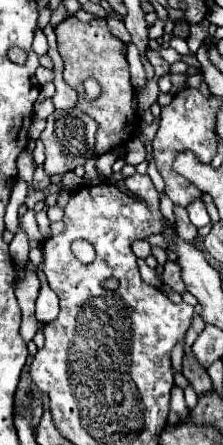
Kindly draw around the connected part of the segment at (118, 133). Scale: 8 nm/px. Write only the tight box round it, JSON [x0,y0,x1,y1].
[56,16,138,154]

